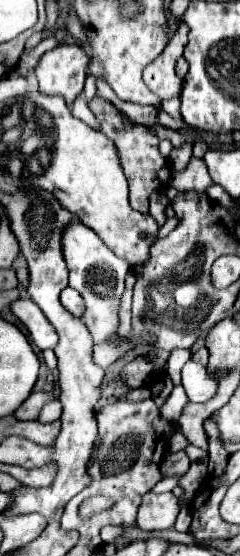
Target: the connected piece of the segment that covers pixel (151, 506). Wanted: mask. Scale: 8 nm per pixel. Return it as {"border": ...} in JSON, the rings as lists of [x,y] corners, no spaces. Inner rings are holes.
{"border":[[[146,492],[142,498],[142,506],[138,510],[136,524],[142,530],[166,530],[174,526],[178,512],[180,504],[172,492],[166,494]]]}

